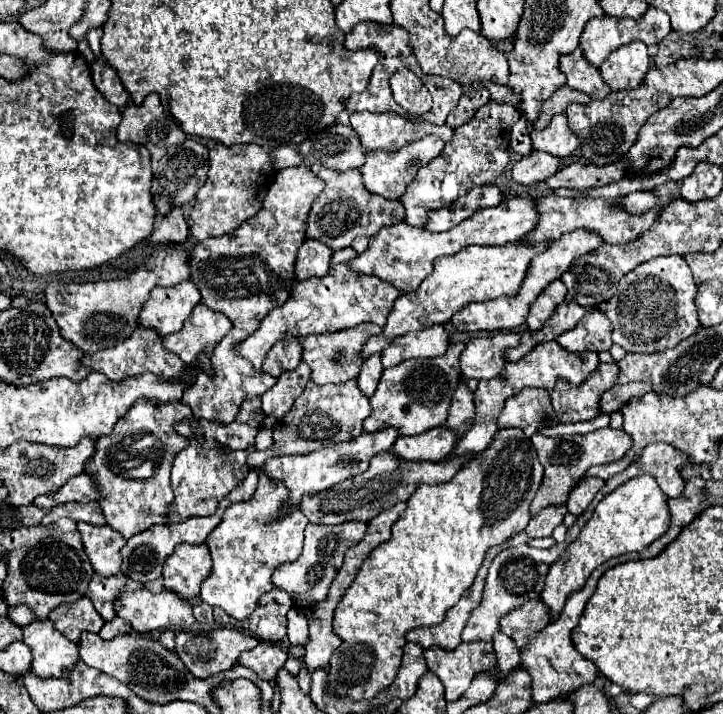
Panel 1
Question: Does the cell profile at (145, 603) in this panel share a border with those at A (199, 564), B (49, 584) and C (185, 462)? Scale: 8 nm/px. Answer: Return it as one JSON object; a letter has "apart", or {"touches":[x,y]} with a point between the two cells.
{"A":{"touches":[177,595]},"B":"apart","C":"apart"}

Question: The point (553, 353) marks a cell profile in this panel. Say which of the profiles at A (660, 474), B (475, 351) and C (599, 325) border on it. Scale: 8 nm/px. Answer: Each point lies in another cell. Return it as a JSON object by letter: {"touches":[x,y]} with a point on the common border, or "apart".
{"A":"apart","B":{"touches":[494,376]},"C":{"touches":[574,351]}}

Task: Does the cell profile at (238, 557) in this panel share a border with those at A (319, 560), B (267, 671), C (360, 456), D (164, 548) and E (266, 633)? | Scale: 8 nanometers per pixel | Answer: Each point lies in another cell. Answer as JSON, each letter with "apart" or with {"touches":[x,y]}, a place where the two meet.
{"A":{"touches":[293,559]},"B":"apart","C":{"touches":[285,490]},"D":{"touches":[232,502]},"E":{"touches":[256,604]}}

